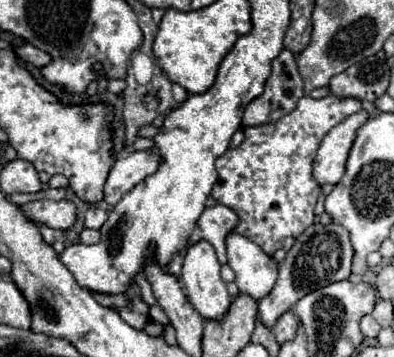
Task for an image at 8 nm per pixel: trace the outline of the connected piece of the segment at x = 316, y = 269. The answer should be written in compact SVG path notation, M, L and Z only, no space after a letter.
M313 223L307 227L293 243L293 247L287 251L285 261L279 265L279 279L273 291L259 301L259 319L265 327L273 327L275 321L289 311L303 295L321 289L329 283L343 281L351 273L351 257L353 257L353 247L349 243L349 233L337 225L321 225Z

